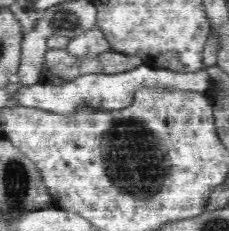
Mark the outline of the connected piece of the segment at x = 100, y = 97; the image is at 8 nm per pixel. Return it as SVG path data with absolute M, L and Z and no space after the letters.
M140 64L136 69L118 73L116 75L82 75L72 83L64 85L40 85L38 83L27 85L18 95L18 100L24 107L46 111L61 115L62 117L72 117L78 111L103 111L104 113L114 113L114 111L125 110L134 102L134 95L138 93L138 88L146 87L180 87L184 90L192 90L206 93L211 85L212 78L206 70L198 71L197 74L174 74L171 71L151 68L146 64Z

